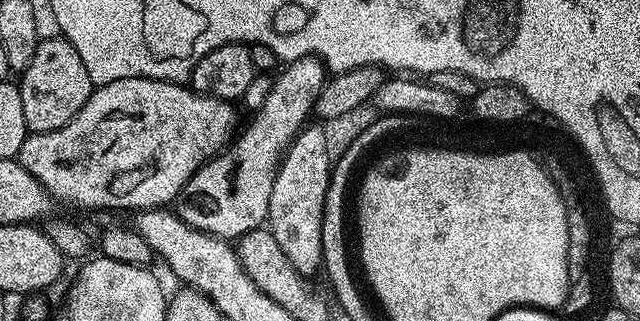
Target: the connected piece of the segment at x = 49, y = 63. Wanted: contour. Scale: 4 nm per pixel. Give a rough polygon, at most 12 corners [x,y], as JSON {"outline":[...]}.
{"outline":[[64,38],[20,76],[30,132],[64,127],[96,87]]}

